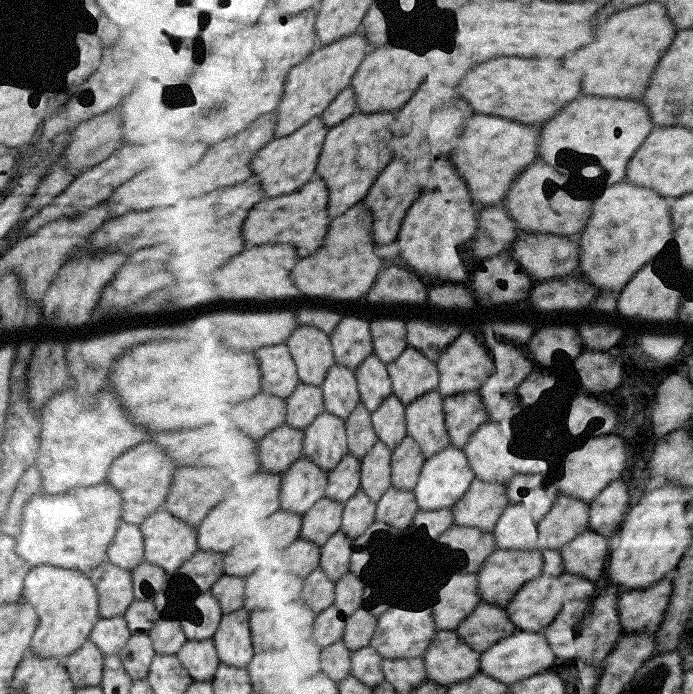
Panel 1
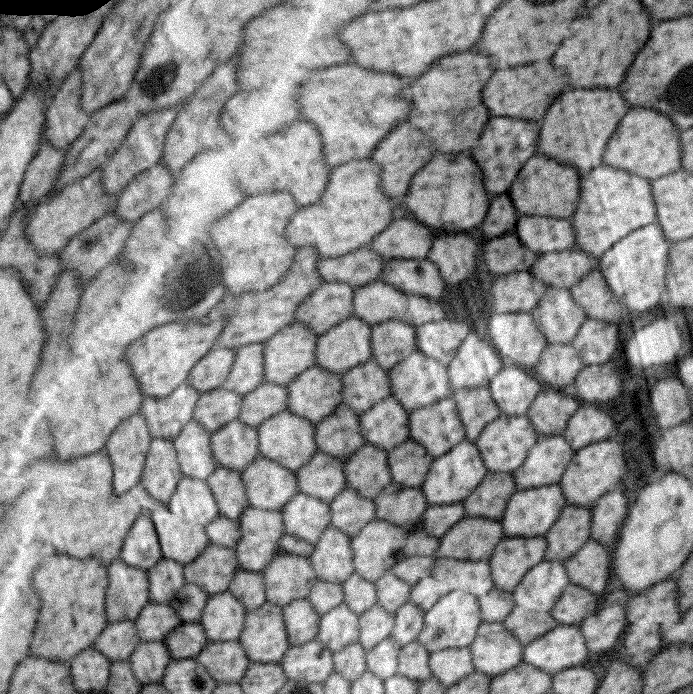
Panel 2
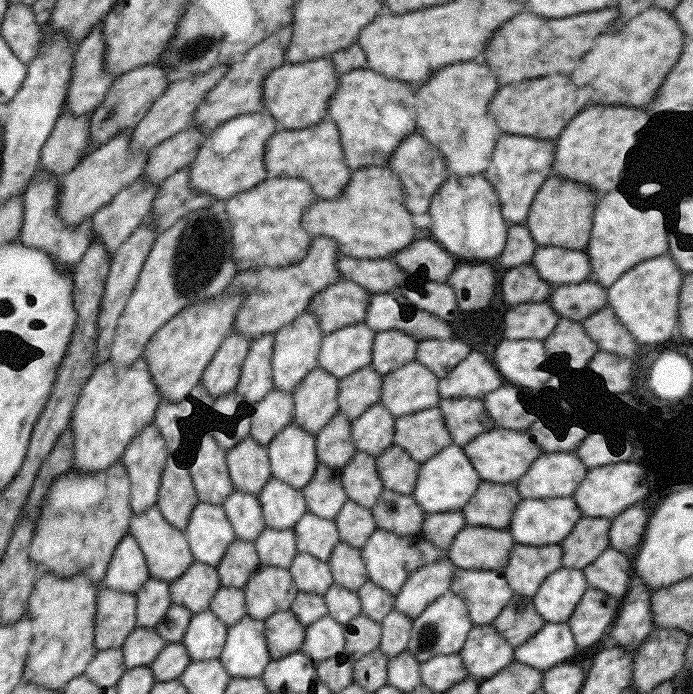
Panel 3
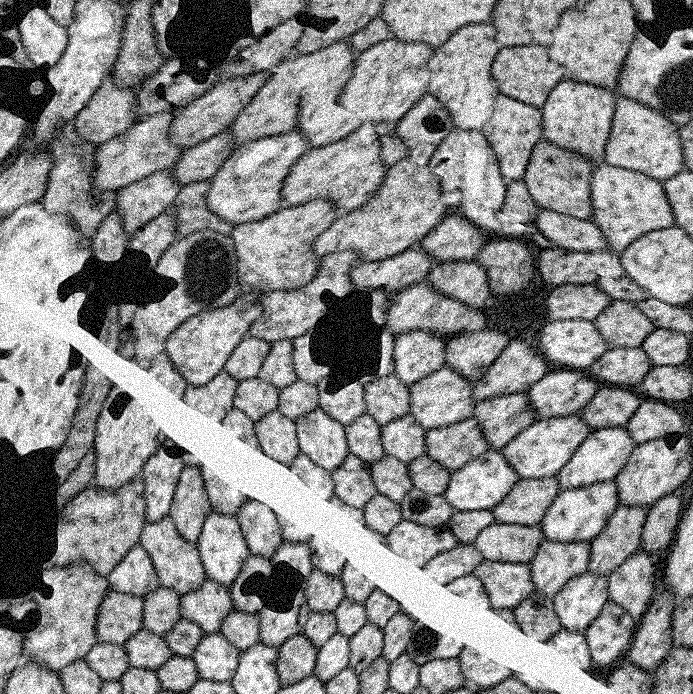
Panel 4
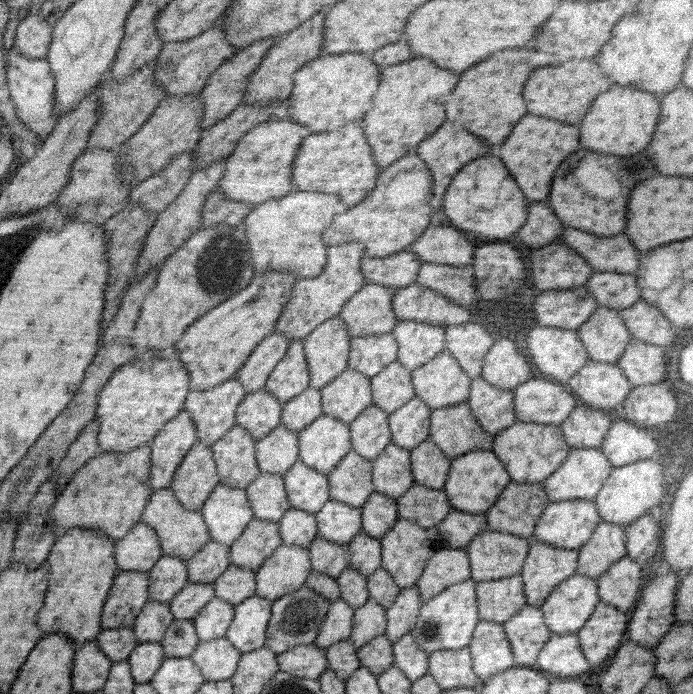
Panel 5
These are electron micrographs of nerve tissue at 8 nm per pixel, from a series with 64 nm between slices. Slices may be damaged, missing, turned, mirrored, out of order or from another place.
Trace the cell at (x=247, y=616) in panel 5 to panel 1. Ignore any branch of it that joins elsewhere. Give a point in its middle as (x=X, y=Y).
(x=233, y=644)

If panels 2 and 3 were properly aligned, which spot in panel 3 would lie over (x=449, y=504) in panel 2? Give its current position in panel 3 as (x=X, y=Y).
(x=441, y=512)

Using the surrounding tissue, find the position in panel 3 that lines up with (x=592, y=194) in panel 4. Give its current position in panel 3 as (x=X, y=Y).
(x=599, y=222)

